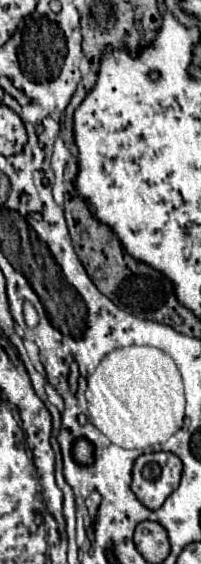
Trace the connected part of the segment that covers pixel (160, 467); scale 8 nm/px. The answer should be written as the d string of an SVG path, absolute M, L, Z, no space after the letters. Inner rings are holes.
M151 452L135 460L131 490L143 506L157 510L179 486L181 460L171 452Z

